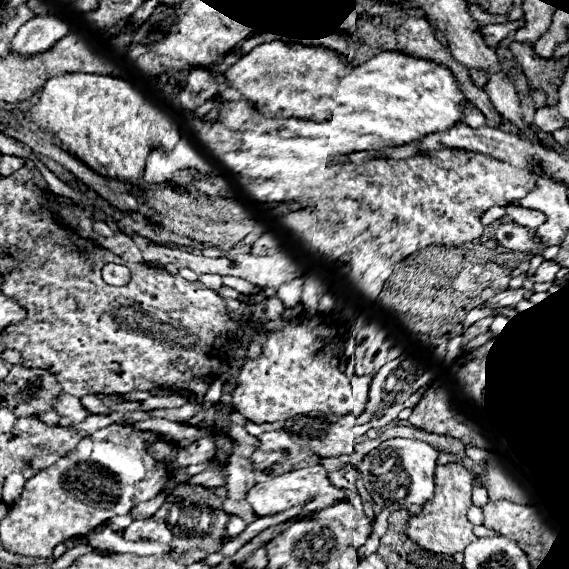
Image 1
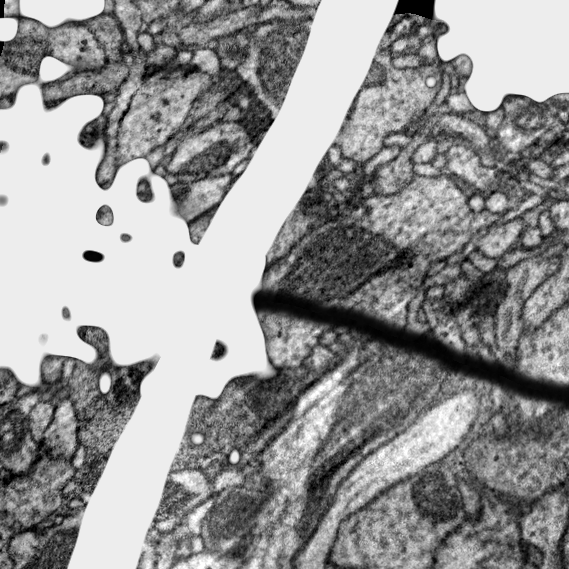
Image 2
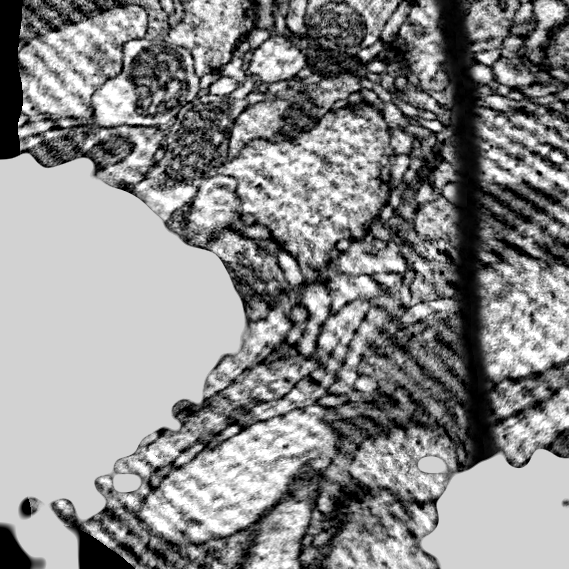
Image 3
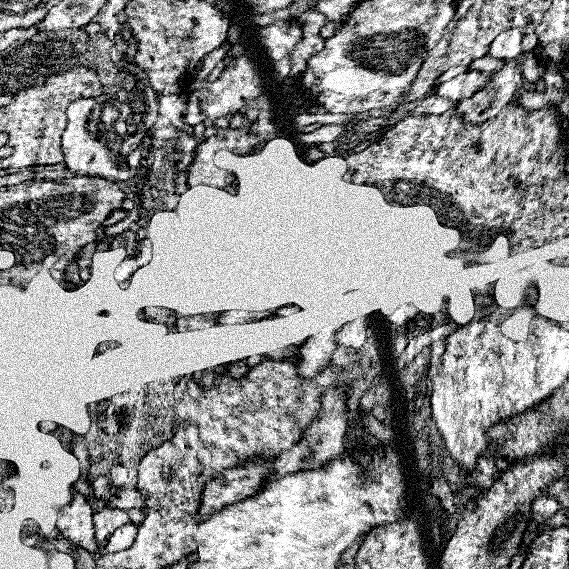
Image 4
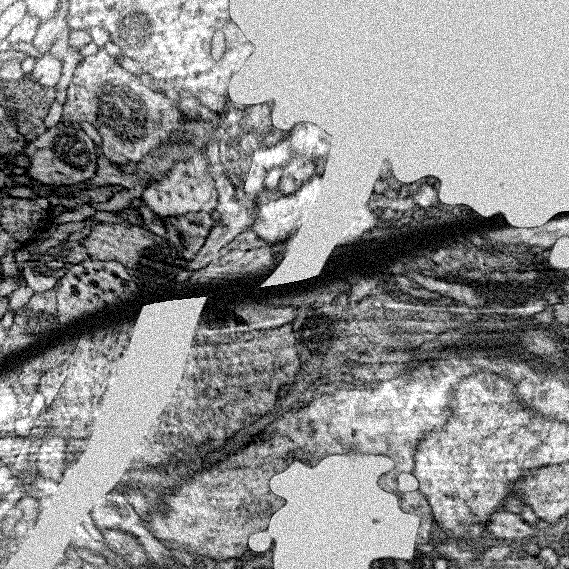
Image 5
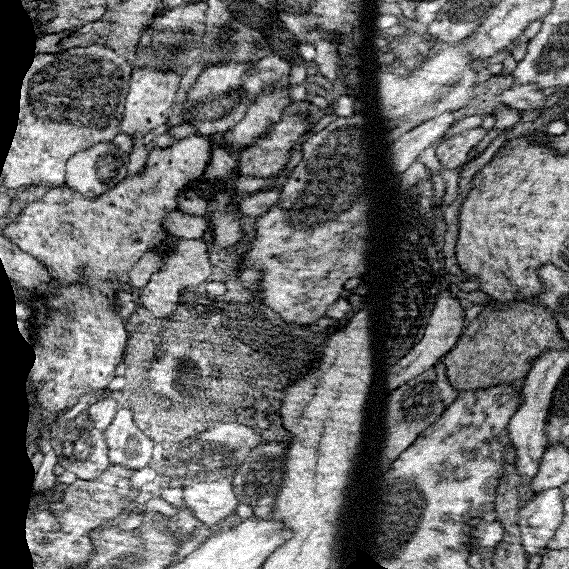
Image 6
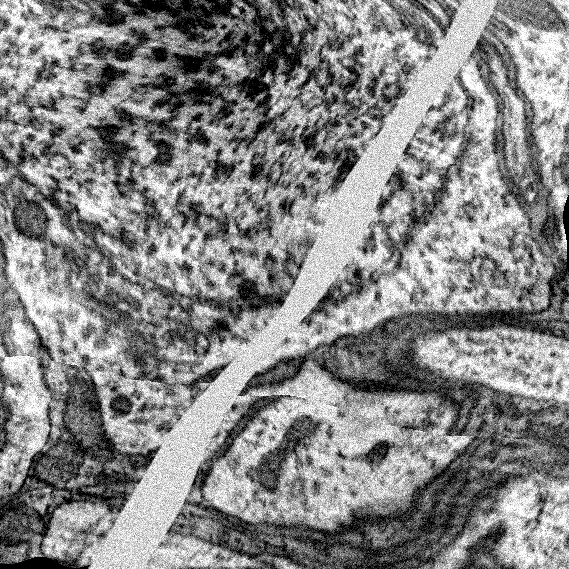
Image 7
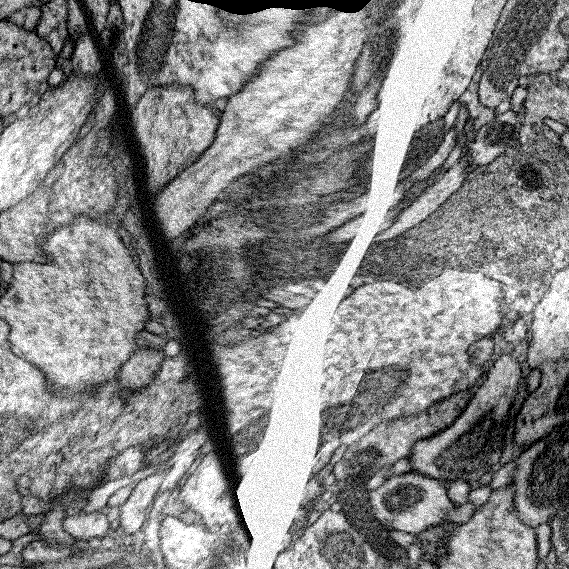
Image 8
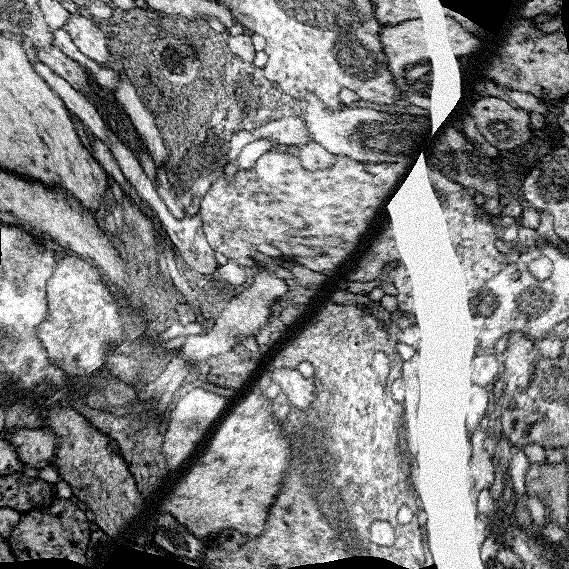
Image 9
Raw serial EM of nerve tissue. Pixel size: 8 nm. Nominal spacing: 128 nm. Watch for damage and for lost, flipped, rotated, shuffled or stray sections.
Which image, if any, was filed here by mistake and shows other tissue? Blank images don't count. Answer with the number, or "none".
7

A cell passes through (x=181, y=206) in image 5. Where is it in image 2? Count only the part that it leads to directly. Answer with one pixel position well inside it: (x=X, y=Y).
(x=221, y=149)

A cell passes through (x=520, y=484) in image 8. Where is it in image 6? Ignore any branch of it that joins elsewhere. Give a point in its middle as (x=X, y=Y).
(x=91, y=173)

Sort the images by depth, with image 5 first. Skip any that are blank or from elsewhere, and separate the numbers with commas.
5, 1, 4, 3, 9, 8, 2, 6

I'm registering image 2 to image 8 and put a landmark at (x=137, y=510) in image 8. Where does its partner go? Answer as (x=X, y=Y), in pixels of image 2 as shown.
(x=518, y=213)

